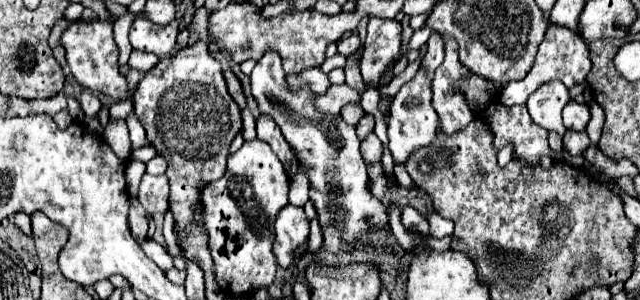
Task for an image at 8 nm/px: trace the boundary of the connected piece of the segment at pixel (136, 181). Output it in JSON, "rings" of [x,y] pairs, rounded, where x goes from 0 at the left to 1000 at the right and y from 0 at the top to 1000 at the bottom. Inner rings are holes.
{"rings":[[[206,530],[200,543],[200,557],[197,557],[197,603],[200,603],[200,643],[206,650],[205,657],[216,650],[219,603],[222,583],[225,583],[225,570],[228,570],[228,550],[222,537]]]}

